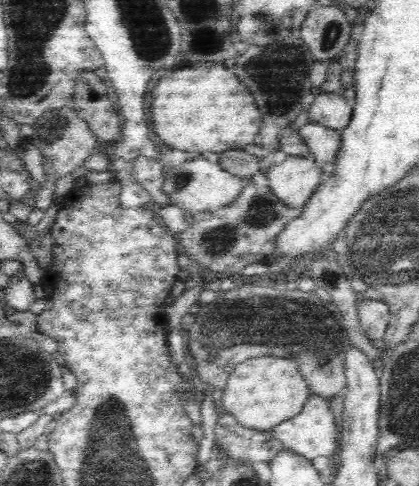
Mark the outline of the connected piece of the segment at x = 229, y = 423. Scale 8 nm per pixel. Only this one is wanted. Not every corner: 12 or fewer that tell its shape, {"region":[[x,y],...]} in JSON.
{"region":[[216,420],[215,442],[235,461],[267,462],[284,447],[271,431]]}

